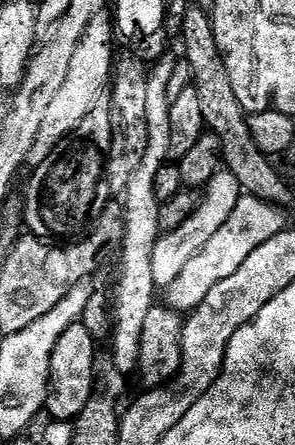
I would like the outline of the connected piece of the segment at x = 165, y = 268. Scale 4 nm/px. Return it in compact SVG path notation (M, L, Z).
M219 170L207 183L203 194L205 196L202 195L192 216L179 229L162 233L156 242L155 253L152 256L156 289L166 290L175 281L177 274L181 274L181 270L185 270L185 262L189 262L189 258L193 258L193 254L197 254L201 250L201 246L205 246L205 242L209 242L209 238L213 238L213 234L217 234L217 230L225 224L229 215L233 214L233 209L237 206L243 191L237 178L233 178L231 172Z

